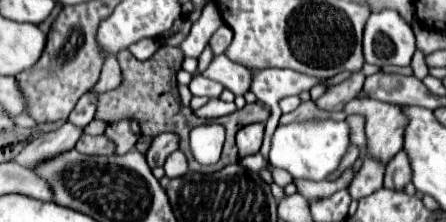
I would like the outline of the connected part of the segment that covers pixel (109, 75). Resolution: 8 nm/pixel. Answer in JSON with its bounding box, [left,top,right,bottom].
[92,55,122,96]

